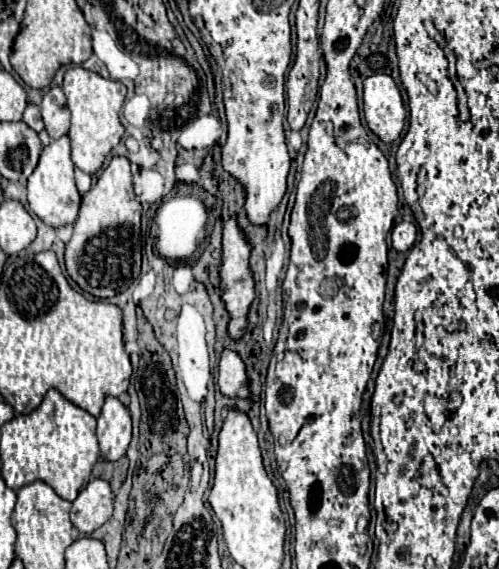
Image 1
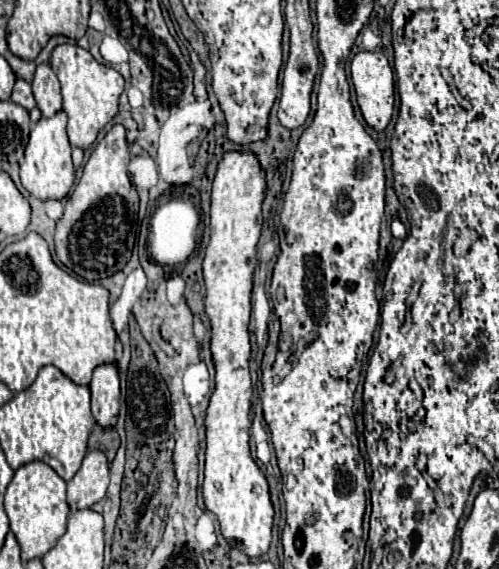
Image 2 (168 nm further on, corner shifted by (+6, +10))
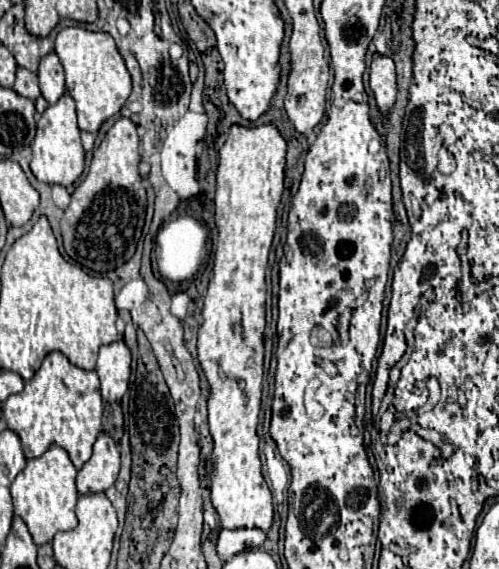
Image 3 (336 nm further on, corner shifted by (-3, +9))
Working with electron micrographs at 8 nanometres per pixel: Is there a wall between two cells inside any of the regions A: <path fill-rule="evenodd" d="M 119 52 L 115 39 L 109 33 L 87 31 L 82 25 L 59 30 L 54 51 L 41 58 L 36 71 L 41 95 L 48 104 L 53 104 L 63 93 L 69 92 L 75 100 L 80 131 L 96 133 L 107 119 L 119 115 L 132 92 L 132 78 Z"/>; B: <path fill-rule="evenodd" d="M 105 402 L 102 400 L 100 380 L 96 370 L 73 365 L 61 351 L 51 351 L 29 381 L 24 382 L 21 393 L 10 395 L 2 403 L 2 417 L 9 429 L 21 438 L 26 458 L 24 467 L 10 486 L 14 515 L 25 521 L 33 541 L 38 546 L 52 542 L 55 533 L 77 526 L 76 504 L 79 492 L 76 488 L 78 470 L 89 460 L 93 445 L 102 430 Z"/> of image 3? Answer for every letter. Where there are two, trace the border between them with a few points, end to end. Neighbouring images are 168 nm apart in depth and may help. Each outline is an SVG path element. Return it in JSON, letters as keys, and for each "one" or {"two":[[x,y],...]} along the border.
{"A":{"two":[[54,50],[63,69],[66,91]]},"B":{"two":[[26,459],[38,456],[51,444],[55,443],[67,453],[70,461],[78,469]]}}

